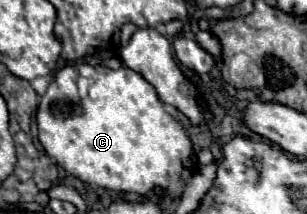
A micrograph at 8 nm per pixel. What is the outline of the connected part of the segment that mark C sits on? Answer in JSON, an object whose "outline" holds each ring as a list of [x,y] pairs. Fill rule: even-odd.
{"outline":[[[82,63],[76,66],[68,65],[64,67],[64,69],[60,69],[60,71],[56,73],[54,81],[50,83],[48,91],[42,95],[42,101],[40,101],[38,113],[36,113],[36,121],[38,121],[38,131],[40,131],[38,139],[40,139],[42,147],[46,149],[46,153],[48,153],[50,157],[54,157],[60,167],[64,167],[68,173],[72,173],[74,177],[78,177],[78,179],[84,181],[84,183],[98,185],[98,187],[104,187],[104,189],[110,189],[110,191],[134,191],[134,193],[148,193],[148,191],[154,189],[154,187],[164,187],[170,197],[180,197],[180,193],[182,193],[182,189],[184,189],[184,185],[186,185],[186,181],[192,177],[192,171],[190,171],[190,169],[194,169],[194,161],[190,159],[190,155],[192,155],[192,143],[190,143],[190,139],[186,137],[182,125],[180,125],[178,121],[174,121],[174,119],[164,111],[162,101],[158,99],[154,87],[152,87],[142,75],[138,75],[136,71],[132,71],[132,69],[128,69],[128,67],[120,67],[120,69],[112,70]],[[80,77],[92,79],[93,83],[90,85],[90,89],[88,89],[88,97],[76,99],[76,97],[80,97],[80,95],[78,95],[78,79],[80,79]]]}

